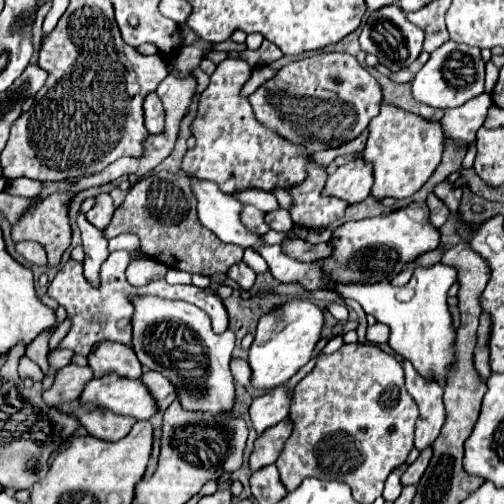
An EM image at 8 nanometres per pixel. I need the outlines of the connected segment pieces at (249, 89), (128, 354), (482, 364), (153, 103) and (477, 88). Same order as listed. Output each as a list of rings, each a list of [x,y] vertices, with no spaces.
[[[256,68],[256,70],[252,70],[252,76],[250,76],[250,80],[242,86],[240,96],[248,97],[248,94],[252,94],[264,80],[268,80],[268,78],[272,78],[272,76],[274,76],[274,70],[270,70],[270,68]]]
[[[100,342],[88,356],[88,364],[94,372],[94,378],[104,374],[118,374],[124,378],[140,378],[140,362],[132,348],[118,342]]]
[[[480,316],[480,326],[476,330],[476,348],[474,348],[474,366],[482,380],[490,378],[490,364],[488,364],[488,318]]]
[[[150,92],[144,98],[144,116],[146,116],[146,130],[150,134],[158,134],[164,128],[164,108],[156,92]]]
[[[454,40],[444,42],[430,54],[430,60],[412,80],[414,100],[428,104],[432,108],[454,108],[460,102],[468,102],[484,90],[484,60],[480,48],[470,48]]]

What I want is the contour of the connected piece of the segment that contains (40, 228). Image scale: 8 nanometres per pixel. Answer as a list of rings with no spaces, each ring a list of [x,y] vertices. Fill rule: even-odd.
[[[50,194],[36,208],[26,212],[12,228],[14,242],[40,242],[50,258],[50,266],[58,266],[64,250],[70,246],[72,230],[68,222],[68,204],[72,194]]]

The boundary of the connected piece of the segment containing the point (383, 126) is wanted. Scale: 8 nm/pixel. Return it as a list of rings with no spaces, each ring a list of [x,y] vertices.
[[[382,102],[380,114],[368,124],[368,142],[364,158],[374,164],[374,186],[372,196],[382,200],[384,196],[408,198],[432,176],[442,160],[444,152],[444,132],[442,124],[402,110],[394,104]]]

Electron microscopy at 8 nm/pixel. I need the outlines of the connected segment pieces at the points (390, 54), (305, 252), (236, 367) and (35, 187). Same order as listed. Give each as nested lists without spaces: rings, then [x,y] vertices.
[[[390,4],[370,14],[360,34],[360,48],[364,52],[374,54],[380,60],[380,64],[384,64],[386,68],[398,72],[410,66],[418,58],[418,54],[422,52],[422,40],[424,40],[424,32],[412,22],[408,22],[406,12],[398,4]]]
[[[290,230],[290,238],[286,238],[286,240],[282,242],[282,252],[292,254],[292,258],[294,258],[294,260],[300,260],[300,262],[314,262],[314,260],[320,260],[320,258],[328,256],[330,244],[328,244],[328,242],[310,244],[310,242],[298,238],[298,236]]]
[[[232,358],[232,360],[230,360],[230,370],[232,370],[234,380],[240,382],[252,396],[264,394],[264,392],[254,392],[254,390],[250,388],[250,366],[248,366],[248,362],[244,362],[242,358]]]
[[[16,178],[6,184],[6,192],[16,196],[38,196],[42,192],[42,184],[44,182],[30,180],[30,178]]]

